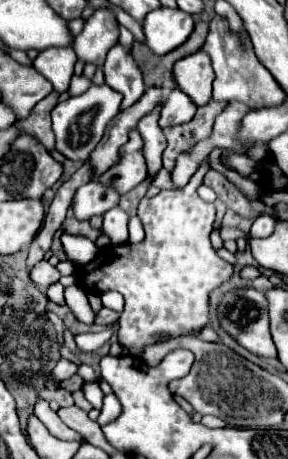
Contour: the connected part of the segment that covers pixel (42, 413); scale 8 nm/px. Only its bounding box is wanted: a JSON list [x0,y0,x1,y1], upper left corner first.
[34,401,82,441]

